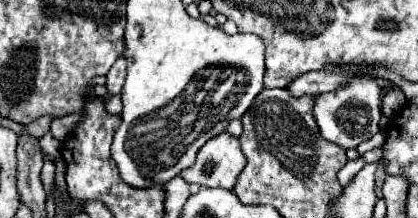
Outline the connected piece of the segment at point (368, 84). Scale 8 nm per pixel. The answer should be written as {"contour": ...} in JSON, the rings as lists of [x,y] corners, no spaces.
{"contour":[[[351,78],[345,86],[315,96],[313,106],[315,122],[319,132],[325,140],[341,146],[341,148],[355,148],[363,140],[373,138],[379,132],[379,118],[381,118],[381,86],[375,80],[365,78]]]}

